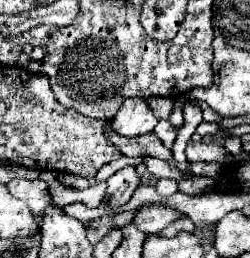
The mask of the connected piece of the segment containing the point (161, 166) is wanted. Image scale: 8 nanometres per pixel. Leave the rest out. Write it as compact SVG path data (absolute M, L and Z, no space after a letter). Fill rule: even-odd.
M145 157L143 163L149 167L149 173L153 173L155 177L171 177L171 179L177 177L177 169L171 167L167 161L153 159L153 157Z

